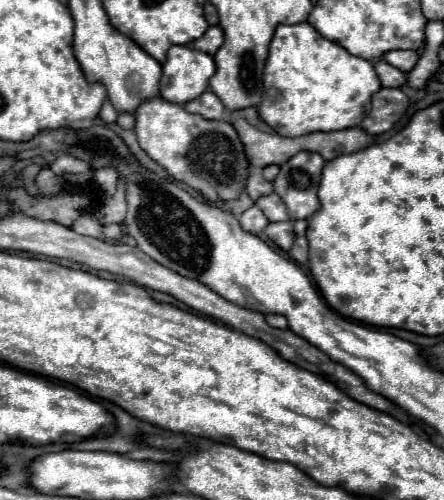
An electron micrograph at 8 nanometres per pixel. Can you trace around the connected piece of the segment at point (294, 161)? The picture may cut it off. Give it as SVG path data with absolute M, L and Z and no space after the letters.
M300 152L294 158L290 158L284 166L280 166L280 174L274 180L274 190L284 200L292 220L310 218L312 214L316 214L320 210L318 186L320 186L324 164L326 162L320 158L320 154L316 154L316 152Z

